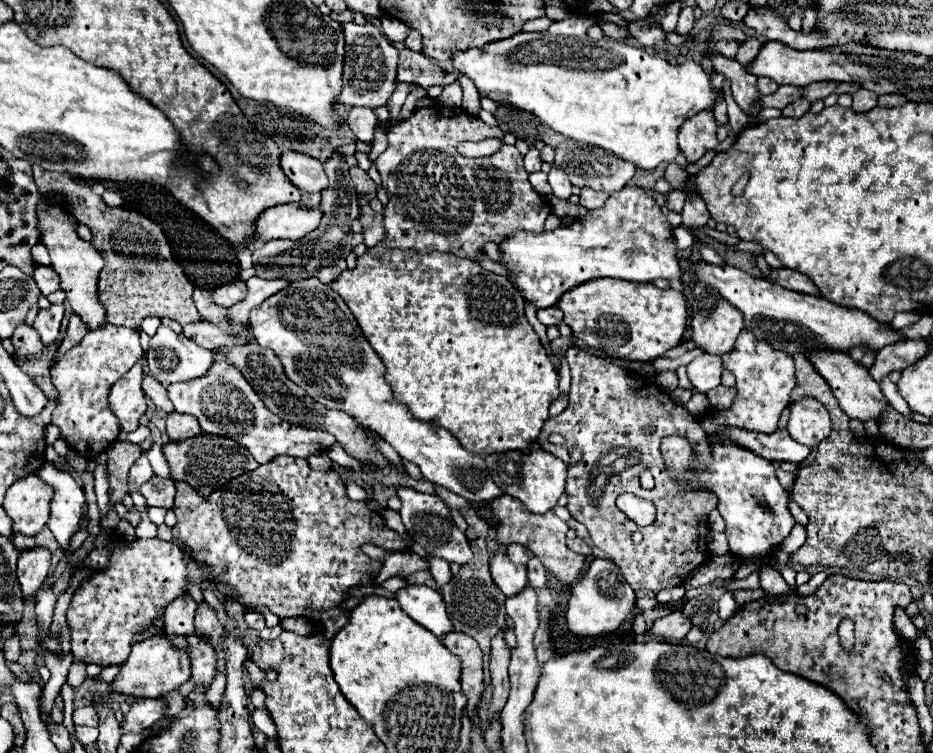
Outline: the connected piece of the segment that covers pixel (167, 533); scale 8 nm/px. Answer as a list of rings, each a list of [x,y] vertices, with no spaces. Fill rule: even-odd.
[[[162,524],[162,525],[158,526],[157,537],[159,539],[162,539],[163,541],[168,541],[168,542],[174,543],[175,545],[179,546],[184,551],[188,552],[188,547],[186,547],[183,543],[180,543],[180,541],[174,539],[171,529],[169,527],[167,527],[166,524]]]

